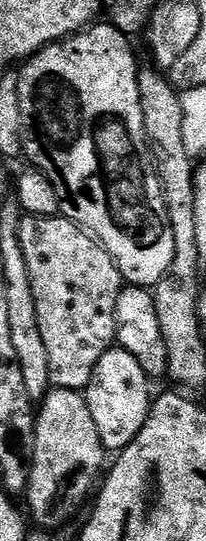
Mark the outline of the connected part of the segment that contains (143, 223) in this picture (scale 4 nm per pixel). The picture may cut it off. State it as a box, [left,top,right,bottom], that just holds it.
[19,23,175,287]

